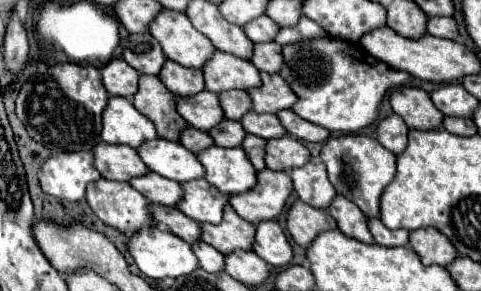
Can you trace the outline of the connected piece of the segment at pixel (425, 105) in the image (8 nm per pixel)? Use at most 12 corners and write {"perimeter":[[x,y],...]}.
{"perimeter":[[401,85],[387,97],[409,129],[441,129],[427,91]]}

